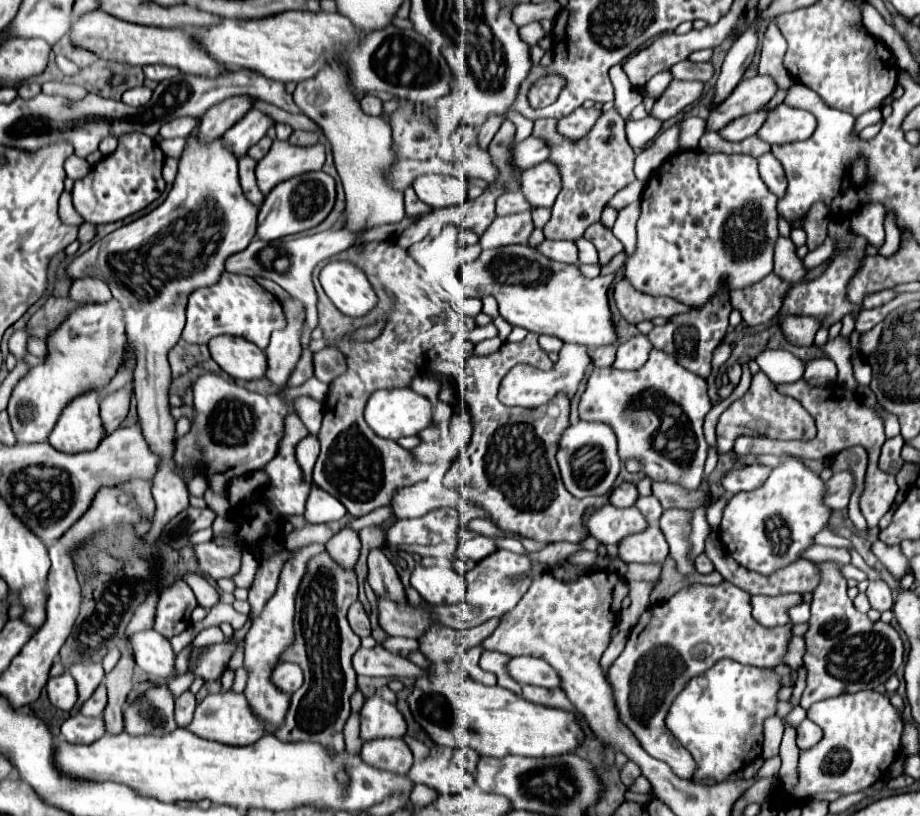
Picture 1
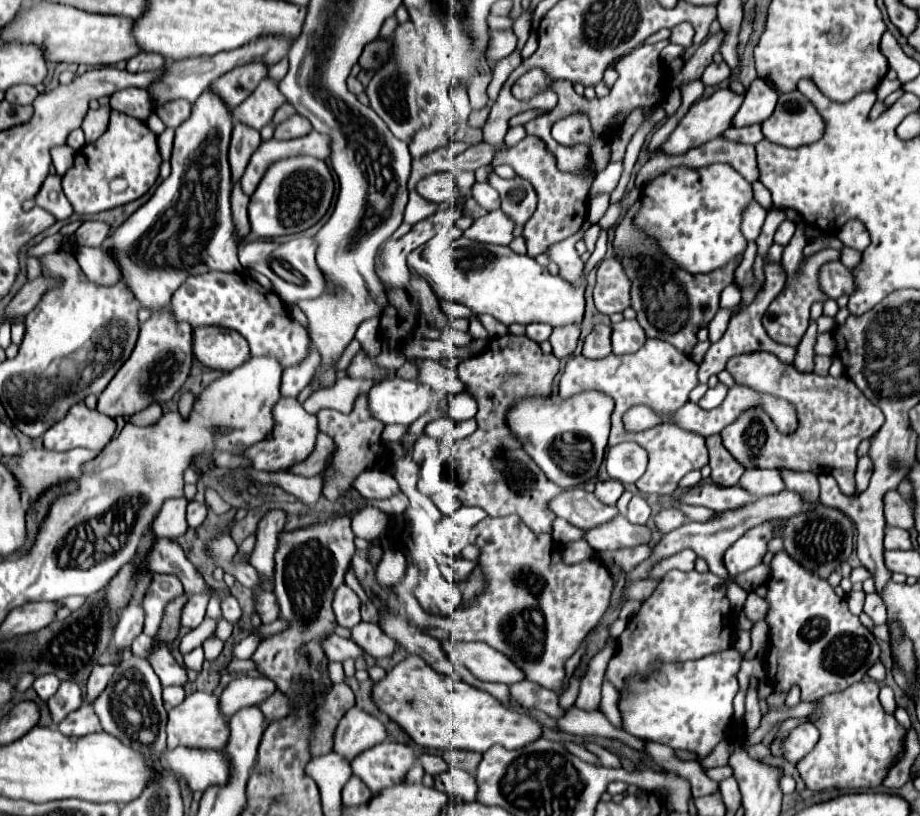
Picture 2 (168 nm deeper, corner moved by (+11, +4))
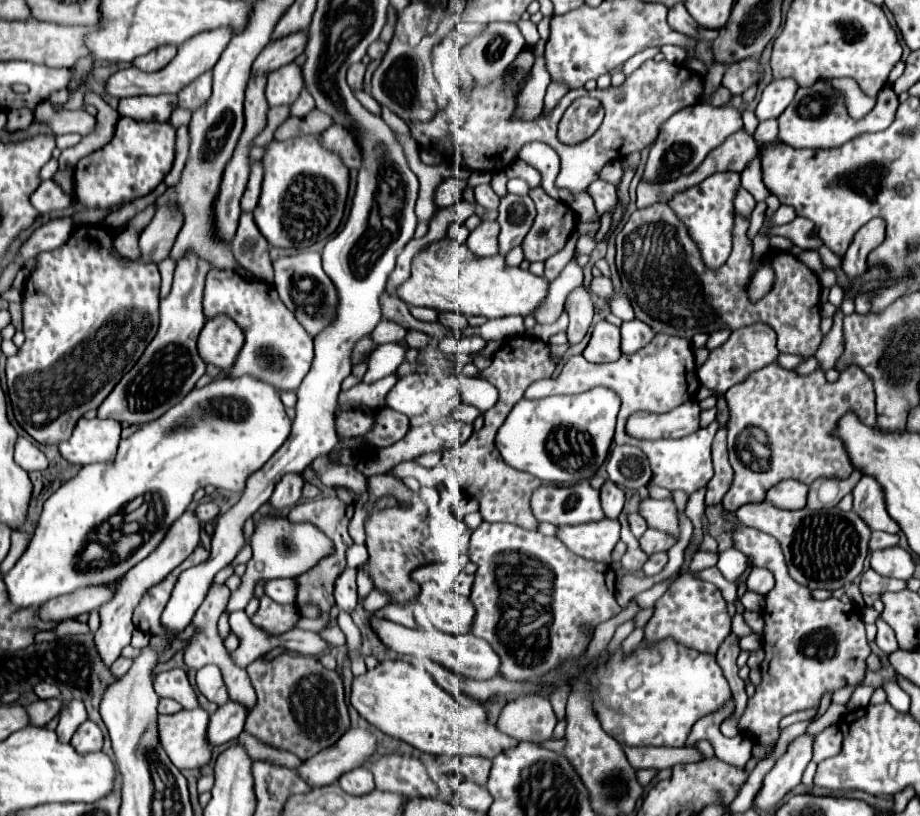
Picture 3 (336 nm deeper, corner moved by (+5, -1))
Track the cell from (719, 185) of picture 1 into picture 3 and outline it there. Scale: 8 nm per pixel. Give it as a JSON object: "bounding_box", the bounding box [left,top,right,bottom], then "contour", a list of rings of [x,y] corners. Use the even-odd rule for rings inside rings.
{"bounding_box":[668,171,740,267],"contour":[[[724,171],[714,173],[696,187],[690,187],[668,203],[676,215],[686,223],[690,237],[698,243],[698,249],[702,251],[702,259],[708,267],[720,267],[728,255],[730,255],[730,229],[734,223],[734,191],[740,187],[740,175],[736,171]]]}

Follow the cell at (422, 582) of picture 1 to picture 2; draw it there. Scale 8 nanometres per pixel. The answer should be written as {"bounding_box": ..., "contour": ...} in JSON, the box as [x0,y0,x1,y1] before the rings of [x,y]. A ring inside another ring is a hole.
{"bounding_box":[414,576,462,616],"contour":[[[440,576],[436,580],[424,578],[416,586],[414,596],[426,612],[438,614],[438,616],[450,616],[456,610],[456,606],[460,604],[462,592],[458,590],[456,584],[452,584],[450,580]]]}

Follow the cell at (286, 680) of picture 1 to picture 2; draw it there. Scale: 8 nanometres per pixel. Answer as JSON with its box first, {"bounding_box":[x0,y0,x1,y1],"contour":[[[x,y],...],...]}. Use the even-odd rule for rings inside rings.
{"bounding_box":[220,676,276,718],"contour":[[[240,676],[232,680],[222,696],[220,696],[220,708],[224,710],[224,716],[230,718],[236,710],[250,706],[250,704],[262,704],[268,696],[276,692],[276,682],[260,676],[260,678],[250,678],[250,676]]]}

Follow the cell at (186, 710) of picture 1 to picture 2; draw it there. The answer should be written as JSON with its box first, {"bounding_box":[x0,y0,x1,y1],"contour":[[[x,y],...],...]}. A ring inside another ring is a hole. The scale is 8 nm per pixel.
{"bounding_box":[164,686,186,710],"contour":[[[168,686],[168,688],[164,688],[164,708],[166,710],[172,710],[174,706],[182,704],[184,698],[186,698],[186,694],[184,694],[182,686]]]}

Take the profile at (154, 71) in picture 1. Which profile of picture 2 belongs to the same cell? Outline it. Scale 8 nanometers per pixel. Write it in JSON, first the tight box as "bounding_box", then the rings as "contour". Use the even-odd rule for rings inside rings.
{"bounding_box":[126,52,166,72],"contour":[[[142,52],[138,54],[136,58],[128,60],[128,66],[126,70],[128,72],[150,72],[150,70],[158,70],[166,64],[166,60],[160,56],[160,54],[154,54],[154,52]]]}

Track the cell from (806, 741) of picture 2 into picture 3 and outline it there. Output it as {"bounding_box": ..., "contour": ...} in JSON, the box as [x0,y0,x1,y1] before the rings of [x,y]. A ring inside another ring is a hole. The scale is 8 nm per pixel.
{"bounding_box":[814,727,842,763],"contour":[[[828,727],[826,731],[816,735],[816,743],[814,743],[814,763],[820,763],[828,757],[838,755],[842,747],[842,733],[838,731],[838,727]]]}

